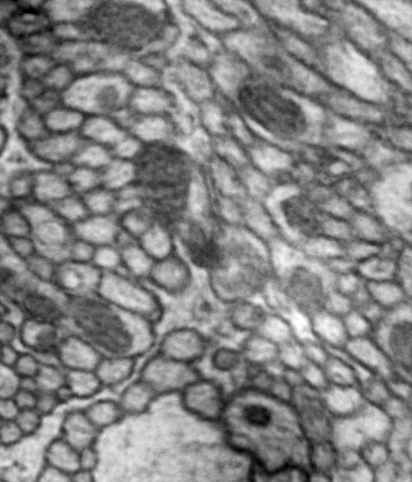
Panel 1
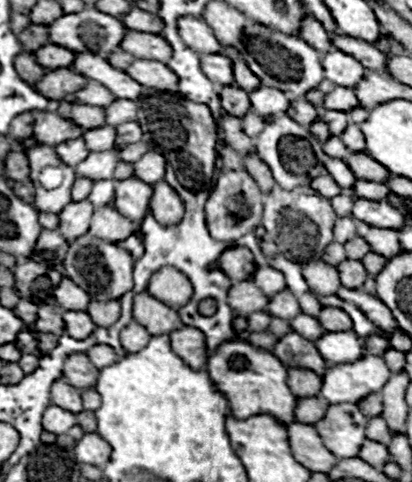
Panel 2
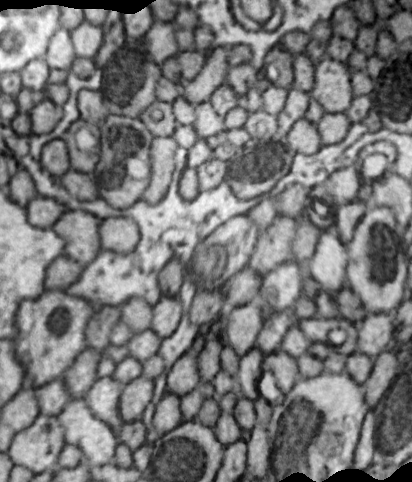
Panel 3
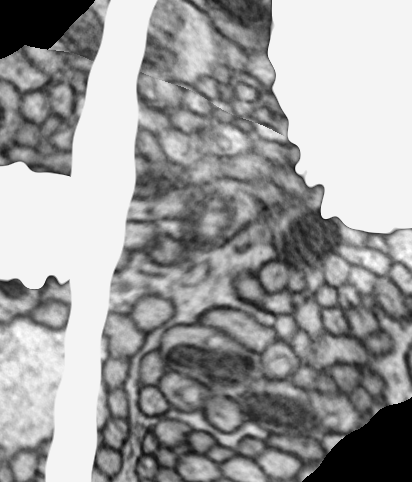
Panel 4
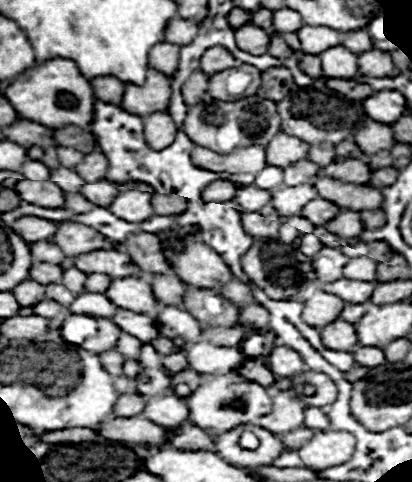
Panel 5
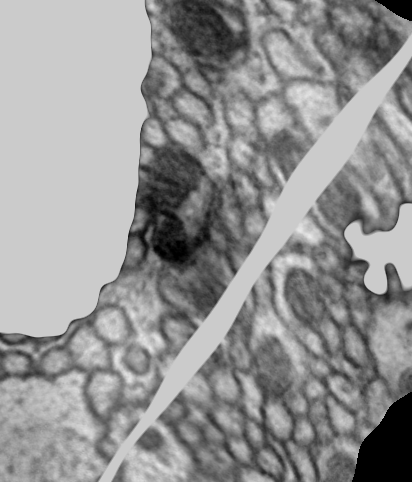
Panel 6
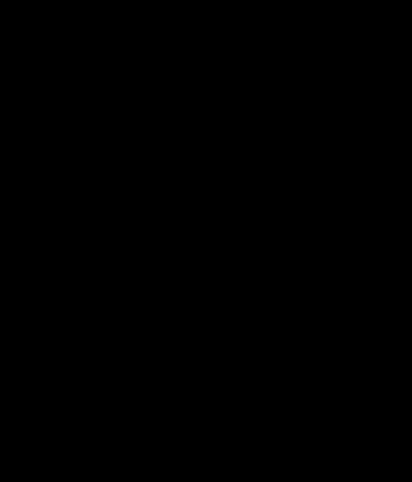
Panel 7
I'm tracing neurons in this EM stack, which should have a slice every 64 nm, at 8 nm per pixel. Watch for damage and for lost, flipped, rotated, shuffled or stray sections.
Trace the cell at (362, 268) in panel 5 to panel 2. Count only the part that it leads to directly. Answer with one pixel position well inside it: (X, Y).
(94, 95)

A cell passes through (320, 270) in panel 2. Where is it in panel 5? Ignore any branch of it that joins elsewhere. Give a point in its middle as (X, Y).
(74, 239)

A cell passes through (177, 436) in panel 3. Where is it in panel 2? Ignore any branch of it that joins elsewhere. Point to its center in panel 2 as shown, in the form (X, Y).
(410, 284)

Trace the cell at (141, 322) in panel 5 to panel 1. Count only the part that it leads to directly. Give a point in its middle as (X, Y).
(336, 228)

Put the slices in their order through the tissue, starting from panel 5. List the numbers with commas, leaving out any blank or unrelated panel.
5, 3, 4, 1, 6, 2

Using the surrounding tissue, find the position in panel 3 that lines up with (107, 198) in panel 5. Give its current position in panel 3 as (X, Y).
(156, 332)

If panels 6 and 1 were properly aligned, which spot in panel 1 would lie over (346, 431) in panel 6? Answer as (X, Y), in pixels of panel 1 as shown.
(399, 304)

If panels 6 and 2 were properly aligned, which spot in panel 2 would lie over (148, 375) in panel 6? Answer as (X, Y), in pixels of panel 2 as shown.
(219, 313)

